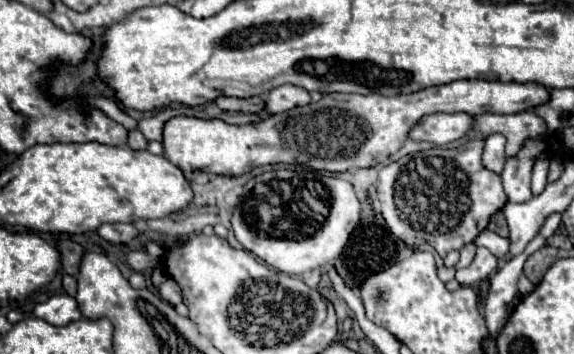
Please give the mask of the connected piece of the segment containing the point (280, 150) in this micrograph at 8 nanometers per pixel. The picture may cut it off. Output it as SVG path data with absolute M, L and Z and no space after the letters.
M461 79L439 87L429 87L411 95L397 95L385 97L379 93L369 95L355 95L355 93L327 93L321 101L309 103L303 107L295 107L285 113L269 115L265 121L255 125L229 125L221 119L195 119L195 117L173 117L167 121L163 131L163 149L165 157L183 171L203 171L215 175L229 175L239 177L243 173L253 171L259 165L271 163L299 163L311 169L321 171L347 171L351 167L375 167L383 163L389 155L397 153L405 139L409 137L411 127L423 117L431 113L521 113L531 107L539 107L539 103L547 103L549 89L539 83L503 83L503 81L483 81L483 79Z

